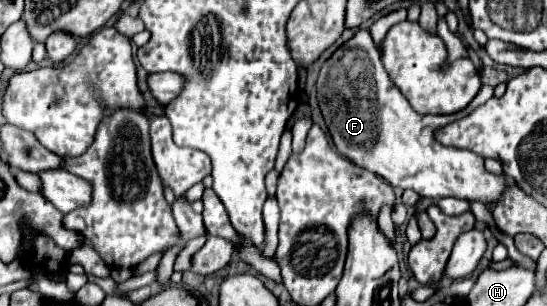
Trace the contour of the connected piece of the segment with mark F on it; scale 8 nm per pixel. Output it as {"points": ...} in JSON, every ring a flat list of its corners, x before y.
{"points":[[360,30,344,46,340,46,328,62,324,62,316,90,318,104,336,150,356,166,384,178,394,188,410,188,428,198,452,196,468,202,496,204,512,184,506,174,488,172,484,168,482,156,470,150,442,146,430,136,434,126,464,118,474,108,490,100,494,94,492,86,482,86,476,98,460,112,440,116,418,114,402,96,402,92,390,82,370,32]]}

